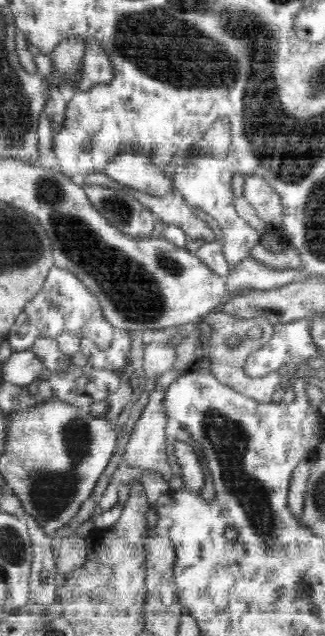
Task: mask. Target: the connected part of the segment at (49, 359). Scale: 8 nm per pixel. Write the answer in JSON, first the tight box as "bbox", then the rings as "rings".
{"bbox":[30,337,73,375],"rings":[[[39,337],[30,346],[32,355],[42,363],[44,371],[50,371],[54,375],[61,375],[69,371],[73,357],[67,356],[59,349],[58,341],[52,337]]]}

